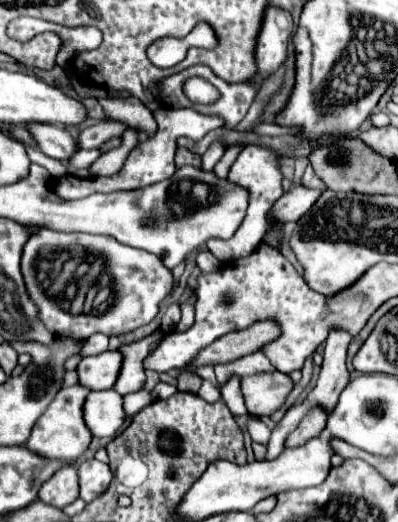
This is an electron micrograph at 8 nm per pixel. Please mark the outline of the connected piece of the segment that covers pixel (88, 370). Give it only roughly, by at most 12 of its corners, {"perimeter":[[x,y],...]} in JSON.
{"perimeter":[[118,350],[82,358],[78,384],[112,388],[120,372]]}

